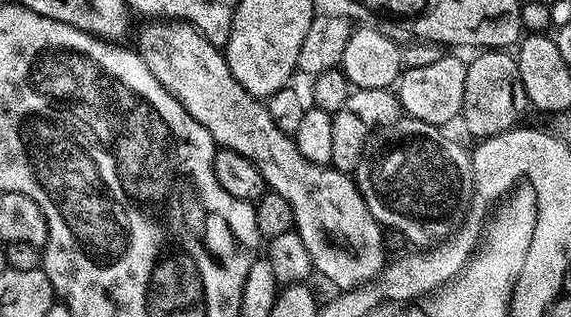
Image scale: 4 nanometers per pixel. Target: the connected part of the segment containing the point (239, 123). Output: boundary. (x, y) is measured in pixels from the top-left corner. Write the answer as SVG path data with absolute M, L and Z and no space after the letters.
M152 22L149 28L140 32L138 53L149 67L150 74L161 83L170 95L188 111L210 134L210 138L220 148L229 148L242 158L246 158L259 170L265 185L271 191L282 194L292 211L294 230L301 236L306 250L312 259L313 269L321 272L336 290L351 290L372 283L384 268L384 235L385 229L370 214L366 202L362 198L355 179L349 173L339 172L327 164L315 164L310 158L302 156L295 139L287 136L278 126L274 126L274 118L270 118L267 103L259 96L252 96L230 74L230 66L226 62L223 51L211 44L206 37L193 27L183 22Z

